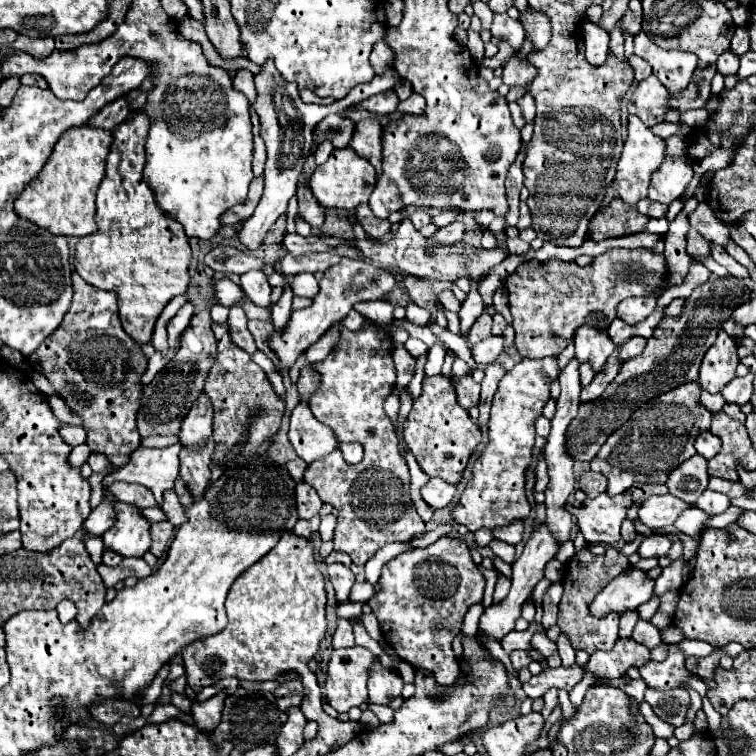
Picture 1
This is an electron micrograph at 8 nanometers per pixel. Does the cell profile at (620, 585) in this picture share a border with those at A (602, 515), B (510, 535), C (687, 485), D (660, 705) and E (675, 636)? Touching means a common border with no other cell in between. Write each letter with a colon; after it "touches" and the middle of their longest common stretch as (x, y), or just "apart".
A: apart
B: apart
C: apart
D: apart
E: apart

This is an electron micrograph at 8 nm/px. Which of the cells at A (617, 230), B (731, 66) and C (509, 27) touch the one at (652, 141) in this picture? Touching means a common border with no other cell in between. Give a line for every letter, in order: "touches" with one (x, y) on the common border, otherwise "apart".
A: touches (625, 201)
B: apart
C: apart

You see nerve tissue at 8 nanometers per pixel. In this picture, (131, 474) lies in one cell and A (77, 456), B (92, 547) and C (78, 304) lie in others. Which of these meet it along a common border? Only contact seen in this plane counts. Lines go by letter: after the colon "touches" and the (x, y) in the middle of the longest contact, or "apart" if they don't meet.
A: apart
B: apart
C: touches (128, 459)

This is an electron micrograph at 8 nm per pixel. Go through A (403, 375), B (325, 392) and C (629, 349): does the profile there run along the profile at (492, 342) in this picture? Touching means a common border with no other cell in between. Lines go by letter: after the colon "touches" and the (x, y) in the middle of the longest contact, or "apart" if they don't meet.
A: apart
B: apart
C: apart

